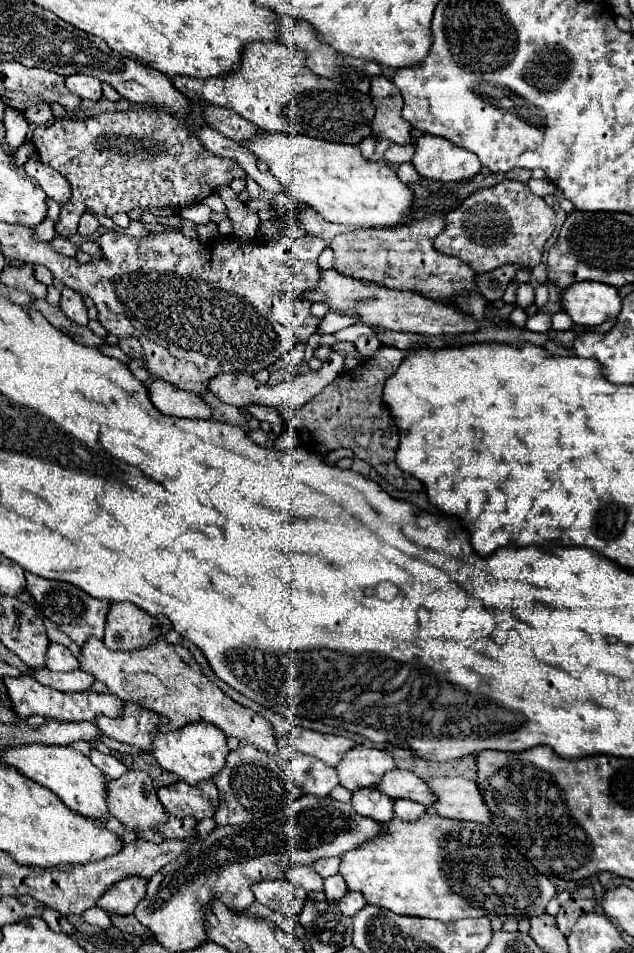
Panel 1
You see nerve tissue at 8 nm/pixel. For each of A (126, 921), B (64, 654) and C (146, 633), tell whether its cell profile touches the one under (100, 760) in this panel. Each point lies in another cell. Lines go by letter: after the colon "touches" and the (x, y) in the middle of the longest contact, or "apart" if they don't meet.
A: apart
B: apart
C: apart

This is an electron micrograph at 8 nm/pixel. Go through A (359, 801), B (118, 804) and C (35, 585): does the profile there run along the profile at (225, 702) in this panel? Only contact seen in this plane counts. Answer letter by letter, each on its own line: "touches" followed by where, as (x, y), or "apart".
A: apart
B: apart
C: touches (92, 637)

